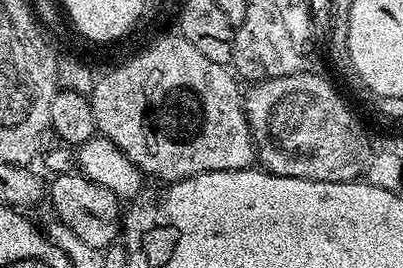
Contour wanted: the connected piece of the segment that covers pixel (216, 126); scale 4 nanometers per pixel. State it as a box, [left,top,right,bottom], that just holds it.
[88,36,256,184]

